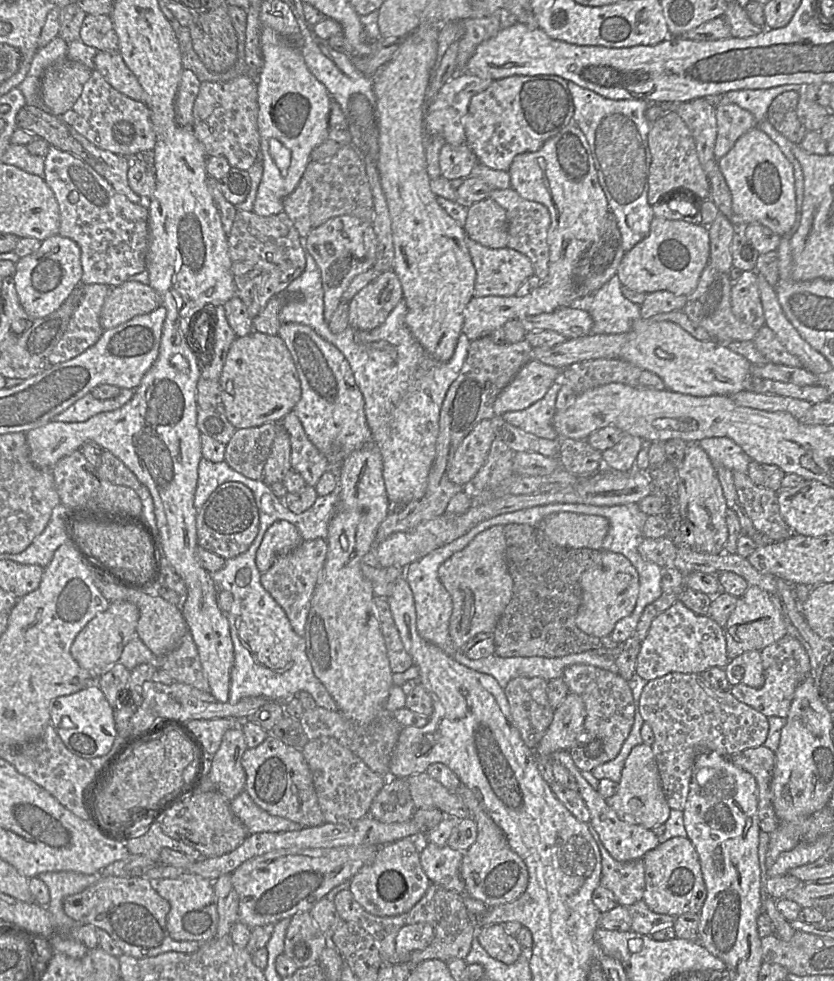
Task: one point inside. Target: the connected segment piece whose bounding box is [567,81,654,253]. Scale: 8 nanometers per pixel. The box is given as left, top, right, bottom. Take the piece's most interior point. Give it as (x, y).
(617, 131)

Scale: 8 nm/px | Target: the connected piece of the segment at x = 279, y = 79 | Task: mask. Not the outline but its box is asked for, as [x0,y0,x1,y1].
[252,27,331,216]

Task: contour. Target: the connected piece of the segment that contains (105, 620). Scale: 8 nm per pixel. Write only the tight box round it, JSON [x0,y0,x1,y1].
[70,601,139,677]

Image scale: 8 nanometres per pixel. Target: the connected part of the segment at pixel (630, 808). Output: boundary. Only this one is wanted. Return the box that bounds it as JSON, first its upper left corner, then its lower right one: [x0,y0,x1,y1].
[606,743,669,829]

